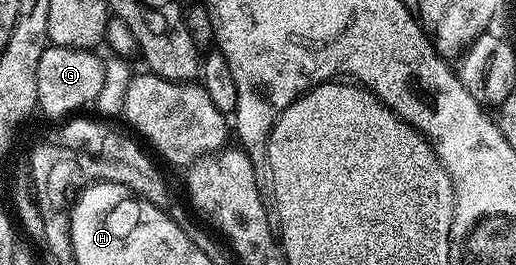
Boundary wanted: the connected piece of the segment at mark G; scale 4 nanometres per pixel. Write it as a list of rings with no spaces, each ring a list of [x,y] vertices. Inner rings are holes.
[[[47,46],[45,53],[40,57],[40,65],[36,65],[36,89],[38,90],[37,110],[43,111],[50,121],[62,121],[67,117],[73,116],[75,113],[81,112],[81,107],[86,107],[95,102],[98,93],[104,85],[104,77],[106,76],[106,63],[98,60],[94,56],[93,50],[81,51],[80,49],[72,49],[71,47]]]

